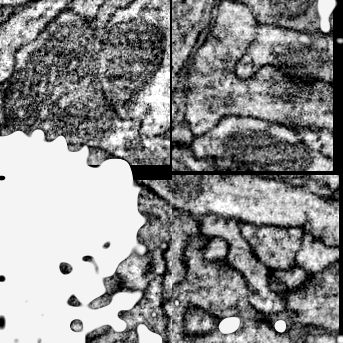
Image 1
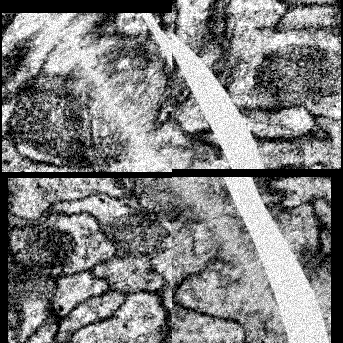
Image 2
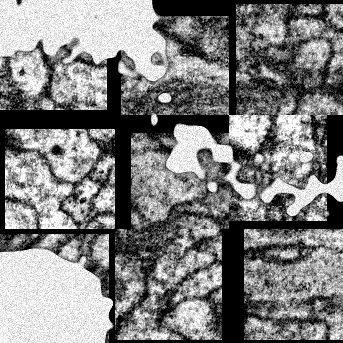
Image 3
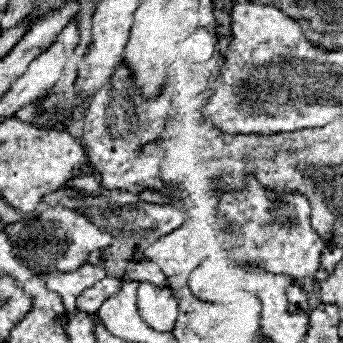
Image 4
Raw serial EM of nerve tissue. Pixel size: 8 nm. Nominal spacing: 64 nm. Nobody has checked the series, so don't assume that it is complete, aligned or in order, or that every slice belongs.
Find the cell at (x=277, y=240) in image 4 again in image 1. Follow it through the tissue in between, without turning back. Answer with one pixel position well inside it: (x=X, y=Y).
(x=277, y=248)

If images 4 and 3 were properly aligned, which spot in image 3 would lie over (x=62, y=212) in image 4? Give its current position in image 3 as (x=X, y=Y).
(x=191, y=222)

